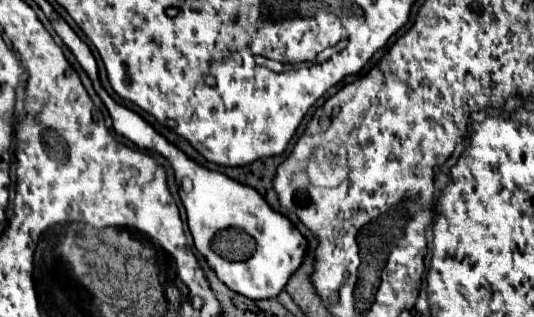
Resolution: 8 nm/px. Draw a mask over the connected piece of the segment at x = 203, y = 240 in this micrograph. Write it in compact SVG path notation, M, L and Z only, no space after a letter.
M57 18L53 22L53 28L55 32L61 36L61 40L67 44L67 48L73 52L73 56L77 58L77 62L81 64L81 68L87 72L87 76L93 80L93 88L95 92L99 94L99 98L103 100L105 108L109 110L111 118L113 118L113 128L117 134L123 134L127 140L131 140L137 148L143 148L143 150L153 150L157 154L161 154L173 168L175 172L175 180L181 178L179 182L179 196L181 196L181 202L187 210L187 220L189 220L189 230L193 234L193 242L195 242L195 248L199 250L201 256L205 256L207 264L215 270L217 278L227 286L227 288L233 288L233 292L237 294L243 294L243 296L249 296L253 300L259 300L259 298L275 298L287 284L289 276L299 268L301 260L303 260L303 254L305 254L305 248L307 248L307 242L305 238L293 228L293 224L289 222L289 218L285 218L283 214L277 214L269 208L269 204L263 200L263 196L249 188L249 186L243 186L231 178L227 178L225 174L221 172L213 172L213 170L207 170L203 168L201 164L197 164L195 160L191 160L185 152L181 152L177 146L173 146L171 142L167 142L149 122L145 122L137 112L117 104L107 92L105 88L101 86L99 82L99 74L97 74L97 64L95 64L95 58L89 50L89 46L69 28L69 24L61 18Z

